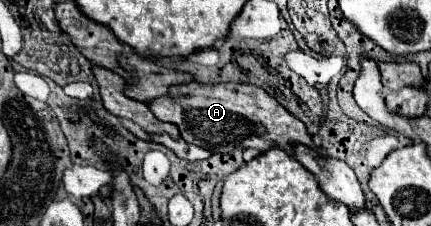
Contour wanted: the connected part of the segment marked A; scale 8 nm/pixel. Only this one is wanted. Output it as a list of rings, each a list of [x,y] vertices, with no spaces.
[[[197,81],[183,83],[169,89],[169,95],[157,97],[147,103],[159,121],[167,121],[179,127],[181,137],[187,143],[205,147],[213,153],[231,153],[235,149],[255,147],[261,153],[279,147],[293,155],[291,143],[305,143],[317,149],[305,129],[305,125],[283,109],[271,95],[251,83],[223,83],[203,85]]]

